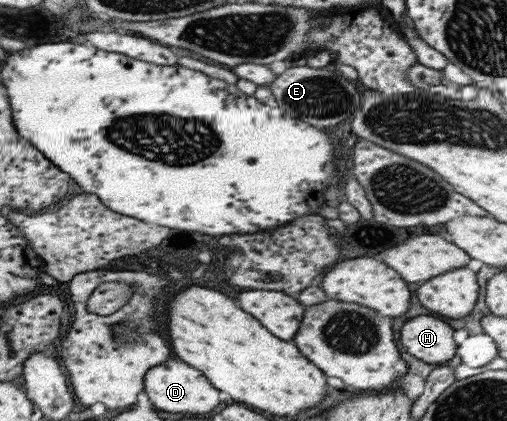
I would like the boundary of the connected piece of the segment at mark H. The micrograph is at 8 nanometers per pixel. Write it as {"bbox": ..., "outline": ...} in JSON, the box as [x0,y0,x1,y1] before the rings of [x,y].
{"bbox":[400,314,455,365],"outline":[[[432,314],[416,315],[400,328],[400,345],[425,363],[440,365],[455,355],[453,329]]]}

